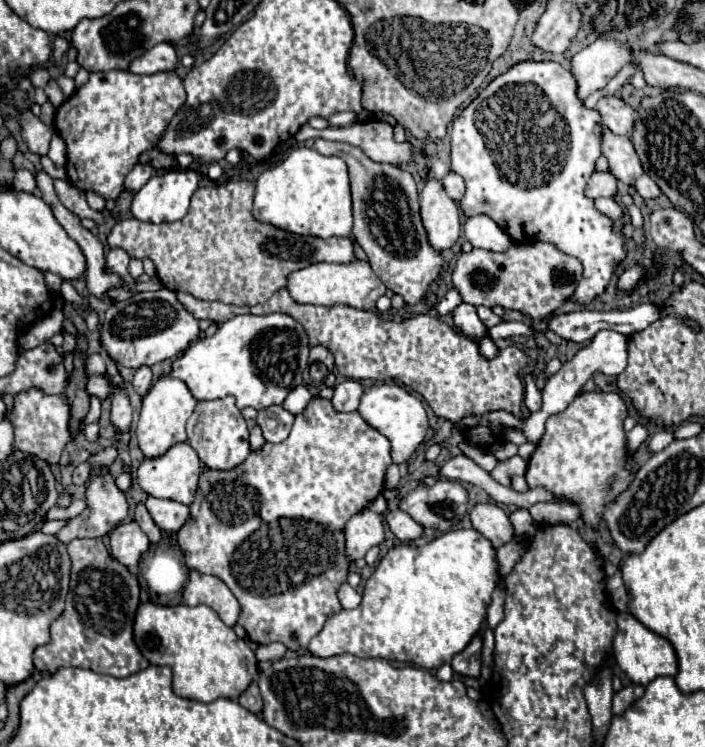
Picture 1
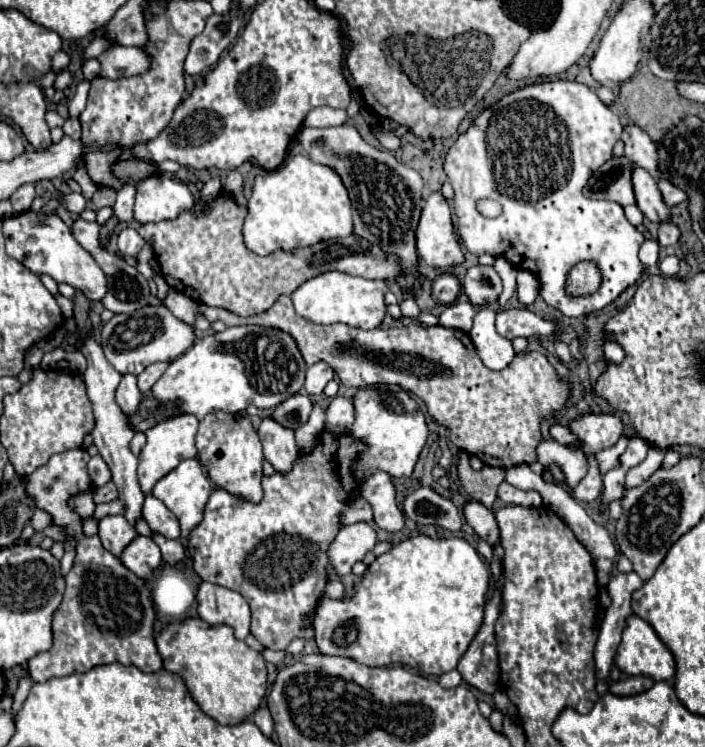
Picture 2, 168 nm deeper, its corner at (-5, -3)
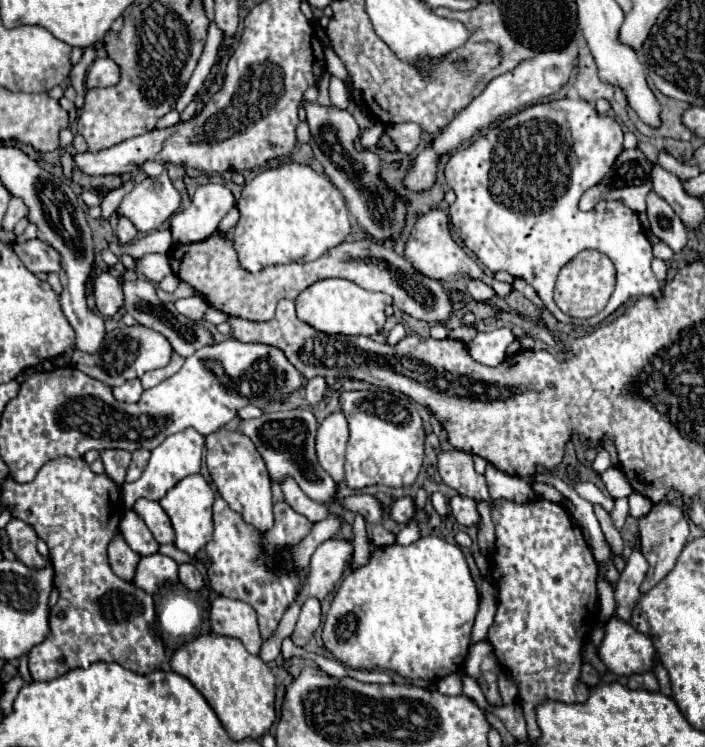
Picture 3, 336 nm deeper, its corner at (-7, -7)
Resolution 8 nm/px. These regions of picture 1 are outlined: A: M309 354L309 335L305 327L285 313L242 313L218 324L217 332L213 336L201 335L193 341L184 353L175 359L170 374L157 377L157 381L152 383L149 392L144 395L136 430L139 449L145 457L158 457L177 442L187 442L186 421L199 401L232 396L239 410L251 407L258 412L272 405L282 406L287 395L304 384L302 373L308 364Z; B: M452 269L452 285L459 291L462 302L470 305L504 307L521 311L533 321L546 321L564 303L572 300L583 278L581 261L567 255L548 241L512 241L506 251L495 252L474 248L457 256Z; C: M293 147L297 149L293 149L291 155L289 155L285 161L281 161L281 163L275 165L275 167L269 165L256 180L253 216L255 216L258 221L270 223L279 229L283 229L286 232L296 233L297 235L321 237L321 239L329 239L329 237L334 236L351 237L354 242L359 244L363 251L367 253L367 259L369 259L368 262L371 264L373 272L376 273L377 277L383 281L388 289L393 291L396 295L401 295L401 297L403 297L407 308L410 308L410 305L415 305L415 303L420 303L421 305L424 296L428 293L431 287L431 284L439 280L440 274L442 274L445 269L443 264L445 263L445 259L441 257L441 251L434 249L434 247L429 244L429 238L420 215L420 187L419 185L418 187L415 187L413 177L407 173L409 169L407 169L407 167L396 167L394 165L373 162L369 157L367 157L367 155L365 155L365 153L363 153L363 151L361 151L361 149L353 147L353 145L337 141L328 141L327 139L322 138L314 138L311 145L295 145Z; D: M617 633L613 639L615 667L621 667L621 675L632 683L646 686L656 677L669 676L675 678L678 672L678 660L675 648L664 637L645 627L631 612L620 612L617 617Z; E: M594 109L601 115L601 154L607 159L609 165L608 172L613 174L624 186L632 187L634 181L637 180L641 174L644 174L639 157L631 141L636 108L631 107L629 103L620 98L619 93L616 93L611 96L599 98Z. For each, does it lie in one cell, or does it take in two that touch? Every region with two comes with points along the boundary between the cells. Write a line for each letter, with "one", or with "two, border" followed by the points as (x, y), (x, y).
A: two, border (170, 375), (179, 378), (197, 401)
B: one
C: two, border (311, 145), (312, 148), (326, 155), (338, 156), (347, 166), (353, 220), (351, 236)
D: one
E: two, border (602, 126), (604, 125), (616, 134), (626, 135), (630, 138)

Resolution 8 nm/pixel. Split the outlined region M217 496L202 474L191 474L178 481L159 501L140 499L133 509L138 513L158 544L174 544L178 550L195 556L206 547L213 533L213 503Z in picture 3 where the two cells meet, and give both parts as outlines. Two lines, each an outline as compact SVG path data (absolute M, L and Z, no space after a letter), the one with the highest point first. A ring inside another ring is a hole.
M191 474L178 481L166 495L159 500L160 506L166 511L174 532L176 539L174 546L189 554L195 556L198 551L206 547L206 543L212 539L213 533L213 503L217 496L216 490L211 483L204 479L202 474Z
M140 499L134 504L133 509L142 517L158 544L174 543L176 533L168 514L162 509L159 501Z

